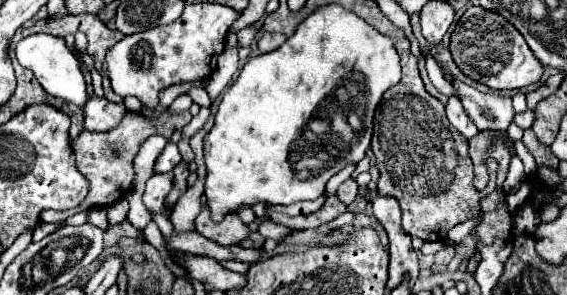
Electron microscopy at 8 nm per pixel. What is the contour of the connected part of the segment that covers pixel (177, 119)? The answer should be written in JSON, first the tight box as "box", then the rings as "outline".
{"box":[42,111,192,223],"outline":[[[164,111],[164,115],[160,117],[146,117],[142,113],[126,113],[126,117],[122,119],[120,127],[112,129],[112,131],[106,131],[106,133],[90,133],[90,131],[82,131],[76,139],[70,141],[72,145],[72,151],[76,155],[76,161],[80,161],[80,171],[82,175],[88,177],[90,181],[90,193],[88,197],[82,201],[78,207],[70,209],[70,211],[54,211],[54,209],[46,209],[42,211],[42,221],[46,223],[58,223],[58,221],[64,221],[68,217],[80,213],[80,211],[86,211],[90,207],[104,207],[104,205],[112,205],[116,203],[118,199],[122,199],[136,173],[134,173],[134,157],[140,149],[140,145],[150,137],[150,135],[159,134],[169,141],[172,133],[176,130],[182,129],[190,123],[192,119],[192,113],[190,111],[184,111],[184,113],[172,113],[171,111]]]}

